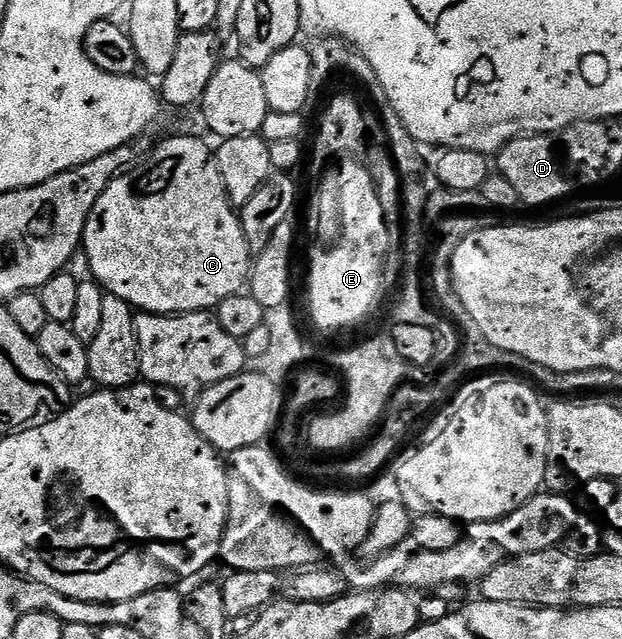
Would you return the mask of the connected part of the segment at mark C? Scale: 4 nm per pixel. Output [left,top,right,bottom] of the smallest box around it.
[82,135,254,315]

